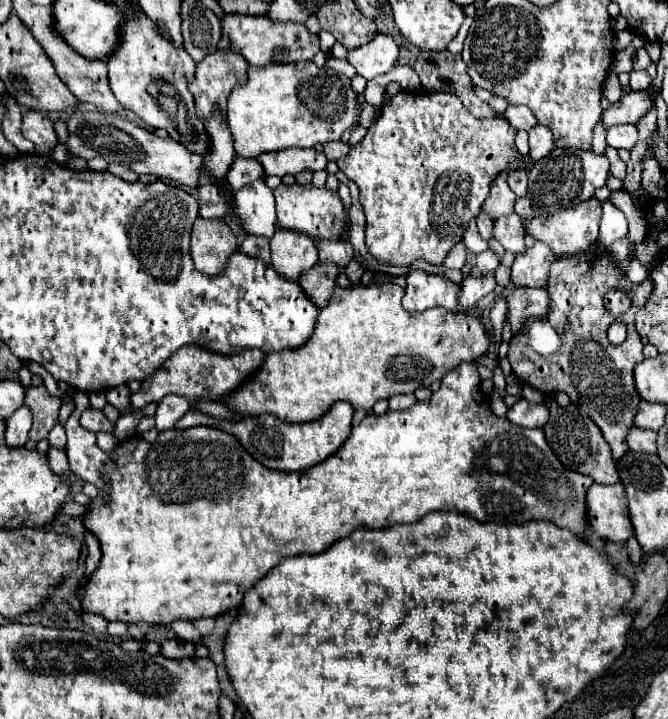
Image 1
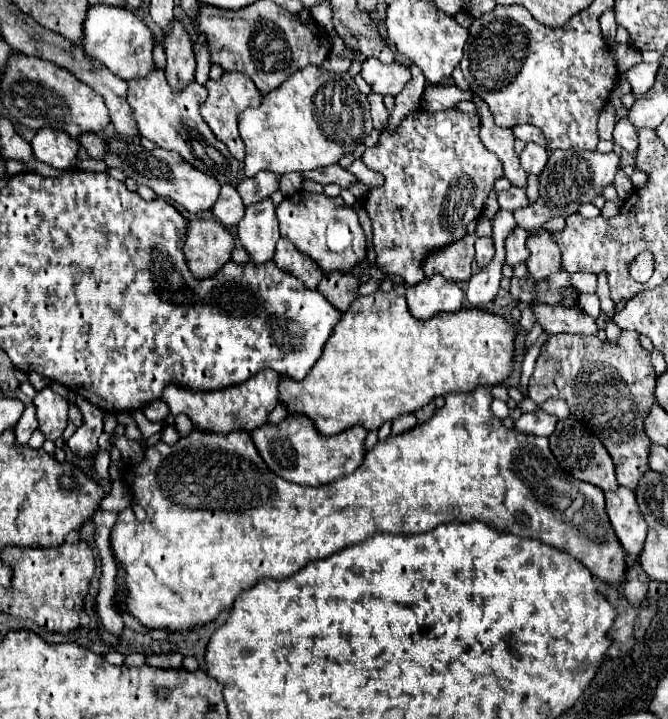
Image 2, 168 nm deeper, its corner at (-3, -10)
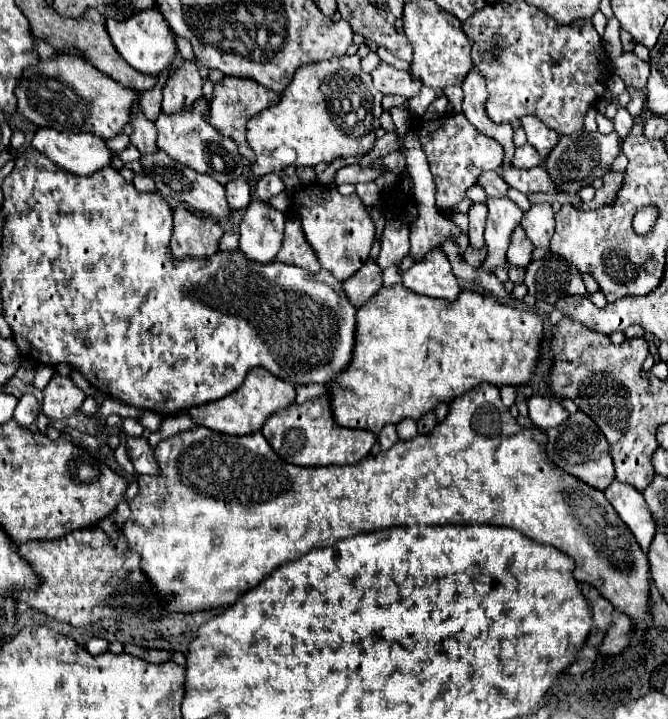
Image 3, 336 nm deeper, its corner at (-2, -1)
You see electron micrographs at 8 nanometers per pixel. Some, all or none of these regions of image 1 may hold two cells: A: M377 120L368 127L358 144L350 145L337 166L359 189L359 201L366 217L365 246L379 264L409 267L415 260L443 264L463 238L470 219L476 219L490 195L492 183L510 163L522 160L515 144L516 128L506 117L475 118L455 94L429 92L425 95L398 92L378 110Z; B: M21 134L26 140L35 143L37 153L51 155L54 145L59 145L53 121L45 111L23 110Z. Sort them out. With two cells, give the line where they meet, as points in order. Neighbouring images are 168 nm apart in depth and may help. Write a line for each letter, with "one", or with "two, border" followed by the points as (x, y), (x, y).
A: one
B: one

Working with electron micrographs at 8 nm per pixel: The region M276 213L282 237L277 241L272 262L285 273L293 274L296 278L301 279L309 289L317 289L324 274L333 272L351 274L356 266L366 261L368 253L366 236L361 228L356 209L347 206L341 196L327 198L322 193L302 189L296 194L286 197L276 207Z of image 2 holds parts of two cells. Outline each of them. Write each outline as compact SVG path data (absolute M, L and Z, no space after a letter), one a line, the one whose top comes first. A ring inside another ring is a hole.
M302 189L286 197L276 207L280 235L287 238L303 254L318 264L322 273L351 274L367 259L367 242L354 207L347 206L341 196L327 198L322 193Z
M281 237L277 241L272 262L285 273L301 279L309 289L317 289L323 279L324 273L318 269L318 264L307 254L301 253L287 238Z

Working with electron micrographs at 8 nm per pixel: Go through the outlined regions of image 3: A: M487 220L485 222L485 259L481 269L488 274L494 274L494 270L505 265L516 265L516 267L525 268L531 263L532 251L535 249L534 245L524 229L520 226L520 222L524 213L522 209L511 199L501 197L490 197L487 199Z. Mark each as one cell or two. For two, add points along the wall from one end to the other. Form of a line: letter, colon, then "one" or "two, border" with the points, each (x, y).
A: two, border (519, 225), (509, 236), (509, 243), (505, 252), (505, 259), (507, 261)

